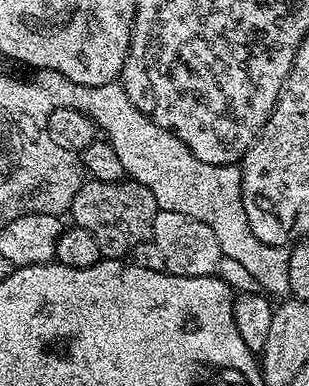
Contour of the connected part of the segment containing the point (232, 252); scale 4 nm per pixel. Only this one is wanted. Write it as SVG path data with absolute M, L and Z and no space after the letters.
M116 80L105 84L101 88L101 94L103 94L103 106L90 107L89 113L100 131L107 130L106 141L110 142L117 152L118 158L121 159L124 175L130 181L149 188L149 192L153 192L153 200L157 200L160 210L181 212L193 220L201 220L201 224L209 224L209 228L213 228L213 236L217 236L220 255L237 260L242 268L249 272L249 276L255 281L255 286L262 293L268 296L290 295L289 249L285 246L265 244L261 240L257 240L257 236L253 236L253 228L249 228L249 216L245 216L245 204L241 192L242 169L238 165L218 166L197 160L197 156L193 156L193 152L189 152L189 148L185 148L185 144L181 144L181 140L177 140L177 136L173 132L153 124L153 120L146 118L135 107L129 100L129 96L125 96L122 81Z

